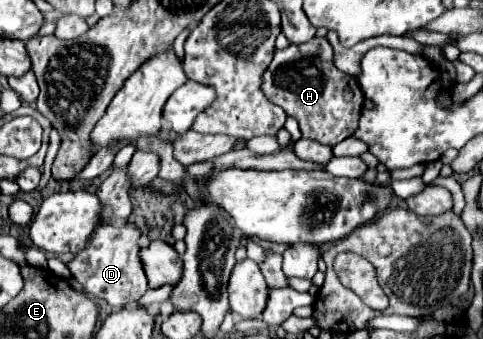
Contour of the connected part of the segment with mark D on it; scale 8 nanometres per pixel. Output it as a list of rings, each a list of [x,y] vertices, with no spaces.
[[[126,223],[122,227],[100,225],[96,229],[96,235],[88,239],[88,247],[84,247],[84,251],[78,251],[74,259],[68,263],[72,277],[82,283],[84,291],[90,297],[104,299],[114,309],[134,305],[148,291],[148,279],[140,263],[140,235],[142,231],[134,223]]]

